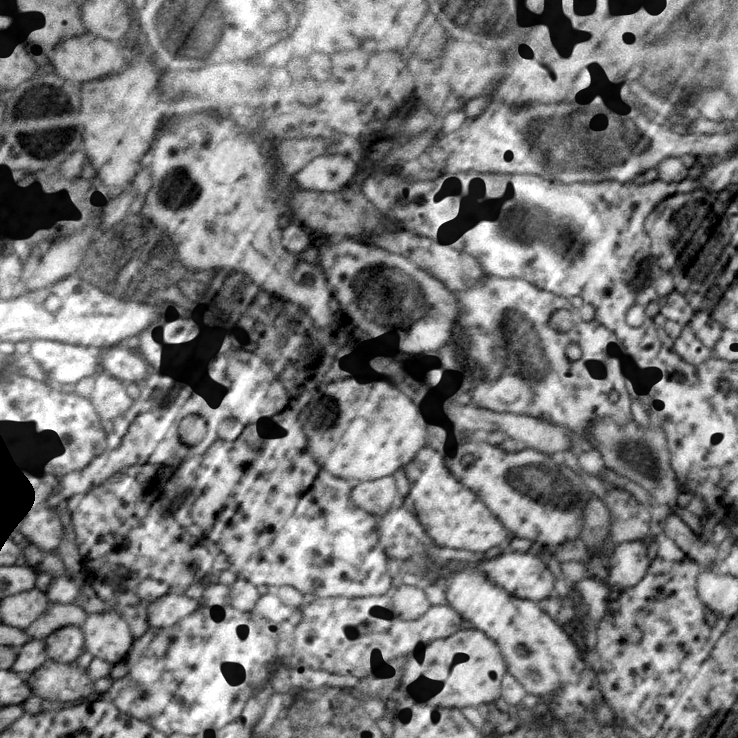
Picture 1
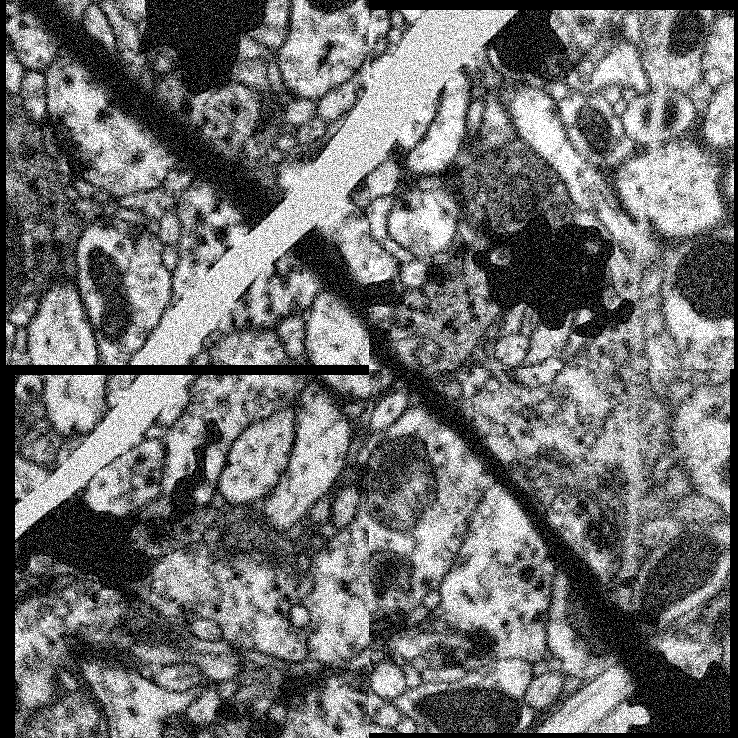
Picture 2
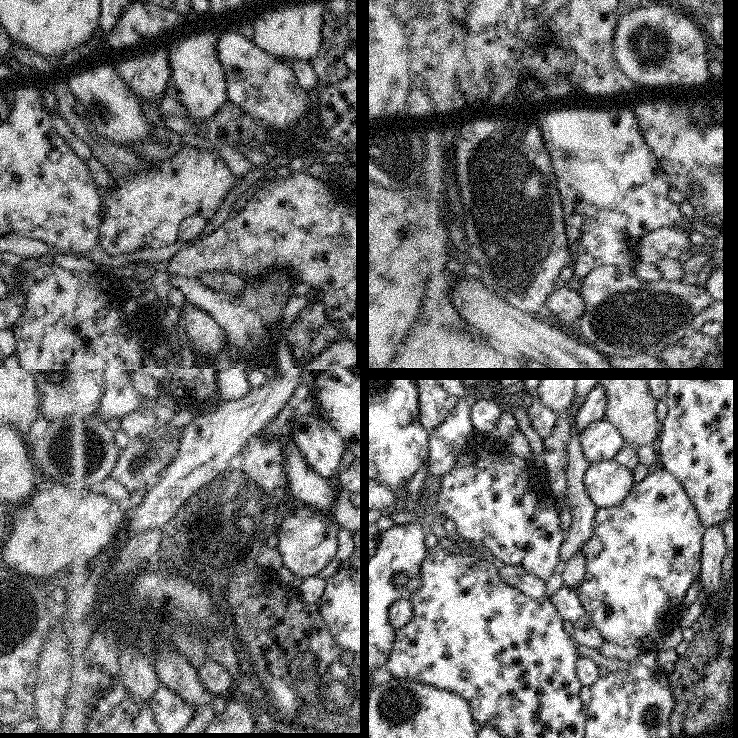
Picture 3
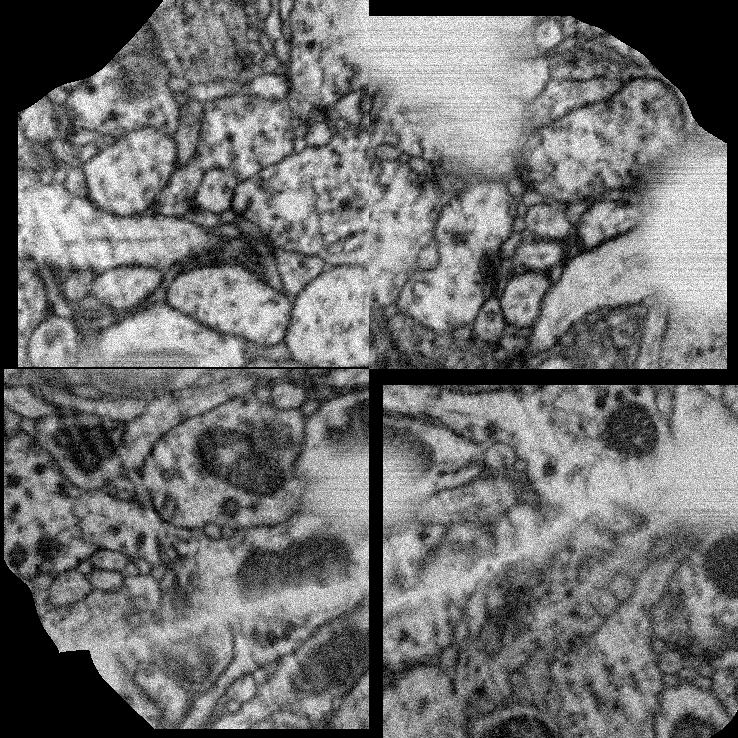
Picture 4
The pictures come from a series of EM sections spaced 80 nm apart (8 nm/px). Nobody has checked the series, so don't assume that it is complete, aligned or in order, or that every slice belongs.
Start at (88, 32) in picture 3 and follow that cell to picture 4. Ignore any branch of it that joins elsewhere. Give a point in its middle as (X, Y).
(345, 320)

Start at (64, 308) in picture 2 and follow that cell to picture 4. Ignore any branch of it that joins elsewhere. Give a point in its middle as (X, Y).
(126, 178)

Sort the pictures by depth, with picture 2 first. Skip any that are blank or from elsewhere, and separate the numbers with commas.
2, 3, 1, 4

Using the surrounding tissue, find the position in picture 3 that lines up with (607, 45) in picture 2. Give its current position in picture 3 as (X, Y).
(134, 381)

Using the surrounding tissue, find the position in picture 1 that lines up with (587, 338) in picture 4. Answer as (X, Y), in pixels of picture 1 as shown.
(141, 276)

